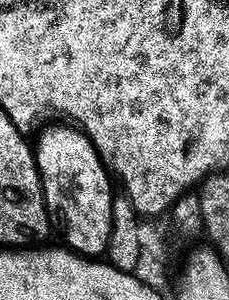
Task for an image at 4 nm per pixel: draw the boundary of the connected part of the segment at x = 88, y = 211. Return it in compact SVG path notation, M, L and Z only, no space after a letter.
M69 123L61 124L65 125L46 128L46 133L35 141L37 166L41 172L49 216L53 219L56 232L65 236L64 244L74 253L101 259L109 252L115 200L114 182L109 170L105 168L105 162L97 154L93 140L80 128Z

